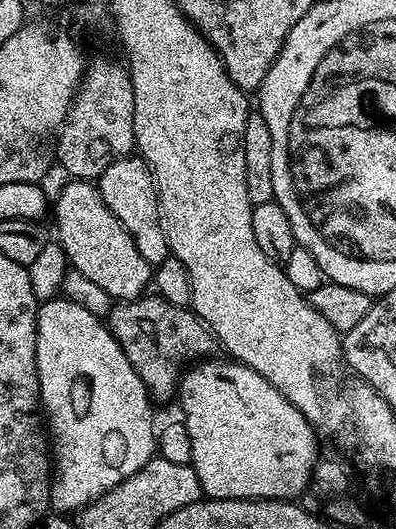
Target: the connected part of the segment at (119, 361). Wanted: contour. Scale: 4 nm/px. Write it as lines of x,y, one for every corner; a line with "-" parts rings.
65,297
47,299
38,308
36,369
40,407
52,448
50,507
58,513
78,513
155,458
155,408
142,378
132,369
109,326
99,316
88,313
84,305

